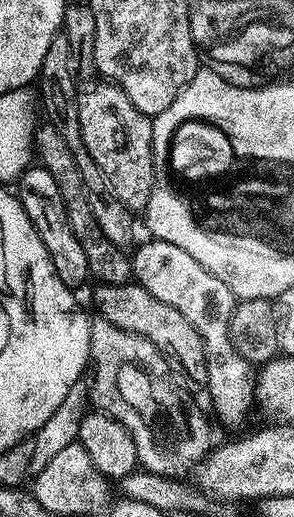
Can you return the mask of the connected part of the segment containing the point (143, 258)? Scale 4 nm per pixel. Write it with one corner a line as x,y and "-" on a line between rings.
148,240
137,251
132,251
133,278
138,286
147,288
151,296
163,300
163,304
171,304
175,312
183,315
191,328
199,332
203,340
203,348
207,356
207,393
217,409
217,414
225,422
237,422
255,400
255,370
235,348
229,339
229,325
235,299
231,288
219,280
219,276
211,276
199,260
195,260
183,248
175,244
167,244
156,240

